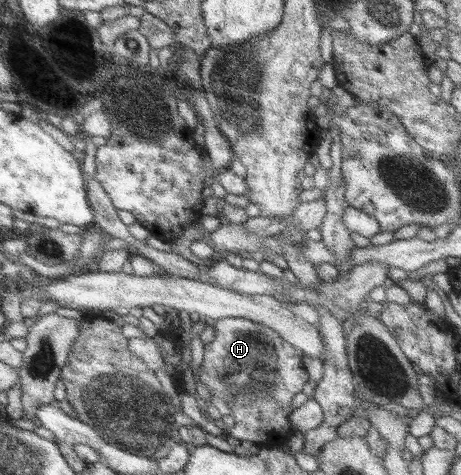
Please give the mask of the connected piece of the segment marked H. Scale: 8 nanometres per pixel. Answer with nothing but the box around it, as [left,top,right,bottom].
[200,318,309,449]

